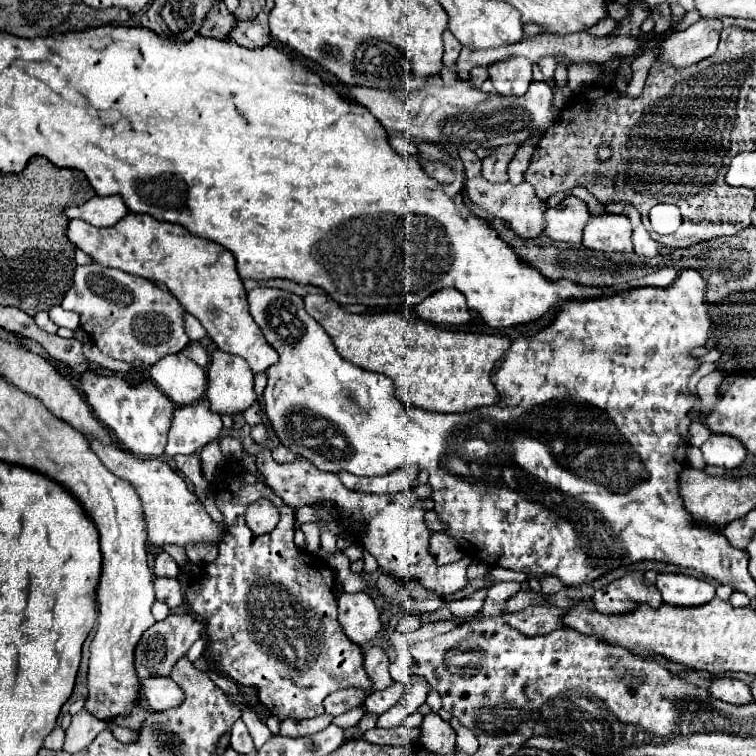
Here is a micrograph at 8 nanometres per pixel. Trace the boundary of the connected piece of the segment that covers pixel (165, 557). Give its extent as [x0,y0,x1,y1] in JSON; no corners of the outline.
[154,551,178,577]

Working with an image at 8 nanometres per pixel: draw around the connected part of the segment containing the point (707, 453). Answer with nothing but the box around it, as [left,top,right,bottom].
[702,435,746,469]

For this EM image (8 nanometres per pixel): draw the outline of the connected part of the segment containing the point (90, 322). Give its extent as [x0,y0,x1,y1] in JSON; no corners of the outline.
[60,263,190,363]

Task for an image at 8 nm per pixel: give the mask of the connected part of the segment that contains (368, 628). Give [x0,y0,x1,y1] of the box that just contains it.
[338,593,382,645]

